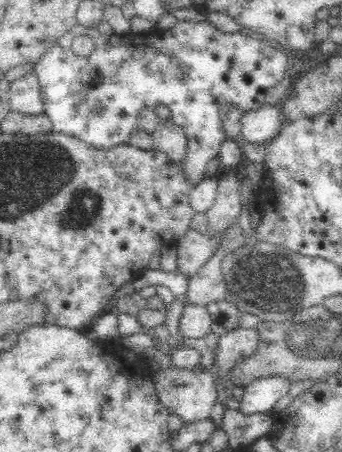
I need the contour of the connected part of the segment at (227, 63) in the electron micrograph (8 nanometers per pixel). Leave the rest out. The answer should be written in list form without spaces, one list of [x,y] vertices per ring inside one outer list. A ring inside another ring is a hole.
[[[178,20],[172,28],[168,30],[151,30],[147,33],[124,33],[123,35],[102,35],[97,28],[87,28],[81,26],[79,23],[76,27],[73,27],[64,37],[61,37],[52,48],[48,50],[41,58],[40,61],[34,65],[33,74],[38,76],[39,85],[41,86],[41,93],[43,98],[43,112],[49,118],[52,123],[52,131],[54,133],[71,135],[76,139],[82,141],[82,143],[88,144],[96,148],[103,148],[104,150],[110,148],[116,148],[116,146],[124,145],[129,142],[131,133],[136,129],[137,115],[144,110],[144,108],[151,108],[154,111],[156,106],[168,106],[171,112],[170,120],[173,124],[182,128],[185,136],[188,138],[188,152],[186,152],[186,160],[182,164],[178,164],[178,167],[184,171],[186,179],[191,182],[192,185],[199,183],[202,179],[206,178],[205,168],[206,164],[217,158],[217,152],[222,140],[226,139],[224,135],[224,129],[222,129],[221,118],[219,112],[222,105],[231,104],[236,108],[239,108],[243,113],[250,112],[250,110],[256,110],[261,106],[266,105],[266,92],[274,86],[279,86],[282,79],[287,76],[288,58],[283,54],[282,49],[276,45],[270,45],[261,40],[254,40],[248,35],[235,33],[229,34],[219,31],[210,23],[198,22],[192,23],[186,20]],[[88,36],[94,40],[95,48],[90,56],[82,57],[76,56],[71,50],[71,44],[75,37]]]

